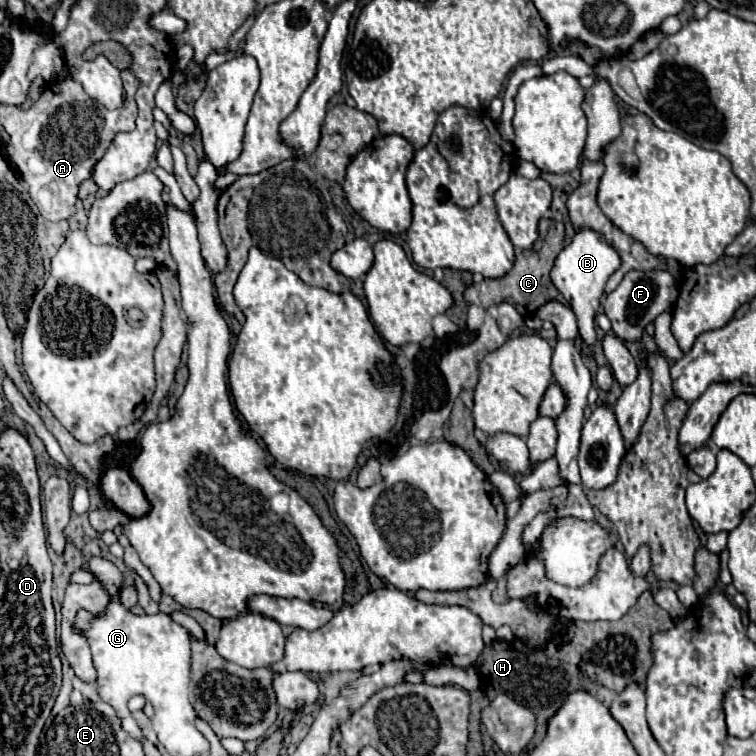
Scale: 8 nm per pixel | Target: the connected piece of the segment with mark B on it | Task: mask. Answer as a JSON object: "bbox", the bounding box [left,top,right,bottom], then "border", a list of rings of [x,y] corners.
{"bbox":[552,228,622,354],"border":[[[592,228],[576,230],[568,248],[564,248],[554,262],[552,282],[560,290],[560,294],[570,302],[570,306],[578,318],[578,330],[584,340],[586,354],[592,354],[592,342],[596,338],[594,316],[596,316],[596,308],[600,304],[600,298],[604,294],[604,286],[606,286],[608,278],[620,266],[622,266],[622,260],[618,256],[618,250],[602,236],[602,232],[594,232]]]}

